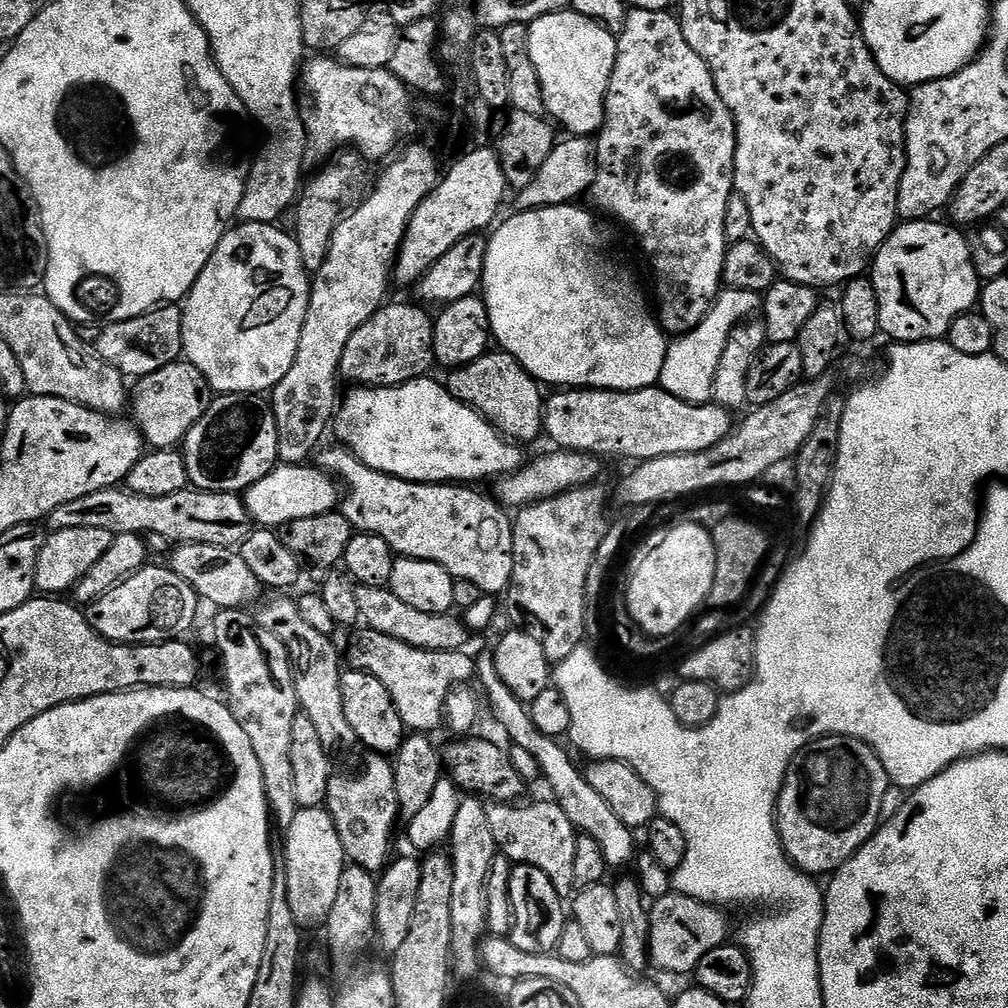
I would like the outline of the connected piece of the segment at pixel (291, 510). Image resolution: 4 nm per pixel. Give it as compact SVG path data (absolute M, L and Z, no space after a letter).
M281 463L273 472L266 474L262 482L254 482L254 486L243 493L246 510L259 527L261 524L264 528L280 530L298 518L318 518L318 514L337 511L342 499L341 485L323 468L308 467L312 466Z

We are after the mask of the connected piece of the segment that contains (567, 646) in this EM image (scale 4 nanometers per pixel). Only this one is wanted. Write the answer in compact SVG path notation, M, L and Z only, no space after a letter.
M597 482L571 488L554 498L527 504L514 516L514 574L508 583L506 599L540 624L534 634L550 662L570 658L576 647L586 640L586 578L610 527L610 492L602 485Z

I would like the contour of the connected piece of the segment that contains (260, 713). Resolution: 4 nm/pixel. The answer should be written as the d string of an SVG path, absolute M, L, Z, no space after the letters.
M226 608L215 615L212 628L216 631L220 660L224 663L227 699L232 703L234 718L238 718L250 738L250 746L254 746L258 766L262 766L271 819L275 827L277 824L280 830L286 830L301 808L294 794L294 766L290 766L290 733L294 731L294 718L300 707L294 690L292 662L284 642L262 627L251 611Z

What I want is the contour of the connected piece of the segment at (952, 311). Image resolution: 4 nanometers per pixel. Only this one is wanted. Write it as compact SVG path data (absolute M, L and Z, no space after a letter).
M936 218L905 220L897 223L884 245L876 252L870 265L870 279L878 294L880 332L888 335L889 341L916 344L919 340L947 337L954 318L977 307L982 281L974 270L972 246L969 237L964 237L959 227L951 227L939 224Z

